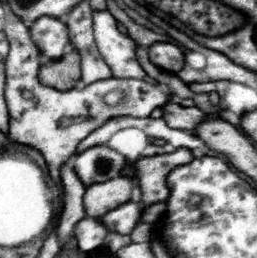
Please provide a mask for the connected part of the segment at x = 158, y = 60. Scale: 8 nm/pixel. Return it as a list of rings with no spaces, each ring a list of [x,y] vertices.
[[[156,42],[148,48],[150,62],[166,72],[180,72],[184,66],[184,52],[178,44],[174,42]]]

